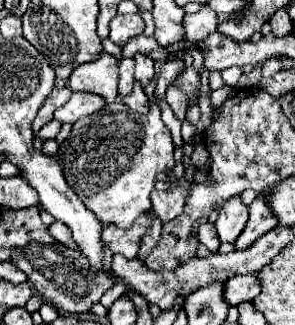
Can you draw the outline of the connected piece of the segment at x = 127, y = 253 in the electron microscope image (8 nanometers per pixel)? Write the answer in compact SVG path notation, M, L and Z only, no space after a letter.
M142 213L130 229L118 229L114 225L106 225L102 231L104 245L110 247L112 253L120 253L126 259L134 259L140 247L140 239L150 225L150 215Z

